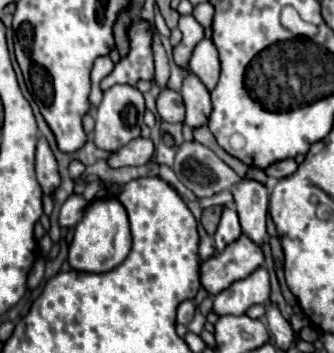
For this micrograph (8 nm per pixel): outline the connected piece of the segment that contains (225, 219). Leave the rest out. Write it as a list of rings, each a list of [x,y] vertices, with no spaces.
[[[224,208],[224,210],[222,210],[220,224],[218,224],[218,230],[216,230],[216,234],[214,234],[216,250],[222,252],[228,244],[232,244],[234,240],[238,240],[240,234],[242,234],[242,230],[240,230],[240,222],[238,222],[236,210]]]

